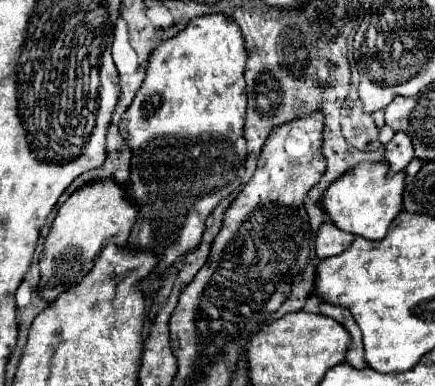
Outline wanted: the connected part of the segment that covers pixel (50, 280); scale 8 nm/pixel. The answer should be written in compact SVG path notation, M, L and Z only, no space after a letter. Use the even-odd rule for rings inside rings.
M91 182L79 190L75 190L59 208L49 236L45 240L45 250L39 260L41 268L41 280L39 280L39 292L59 292L57 288L65 286L71 288L73 280L77 276L85 276L101 250L113 242L115 246L125 246L129 232L135 224L137 210L133 208L133 202L125 196L123 188L115 182Z

